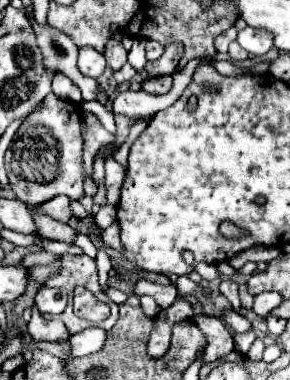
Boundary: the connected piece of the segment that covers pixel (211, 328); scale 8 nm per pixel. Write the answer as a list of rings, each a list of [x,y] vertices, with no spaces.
[[[195,314],[192,321],[197,322],[197,326],[207,334],[209,344],[203,352],[203,364],[225,358],[229,352],[235,350],[233,336],[222,319],[207,314]]]

